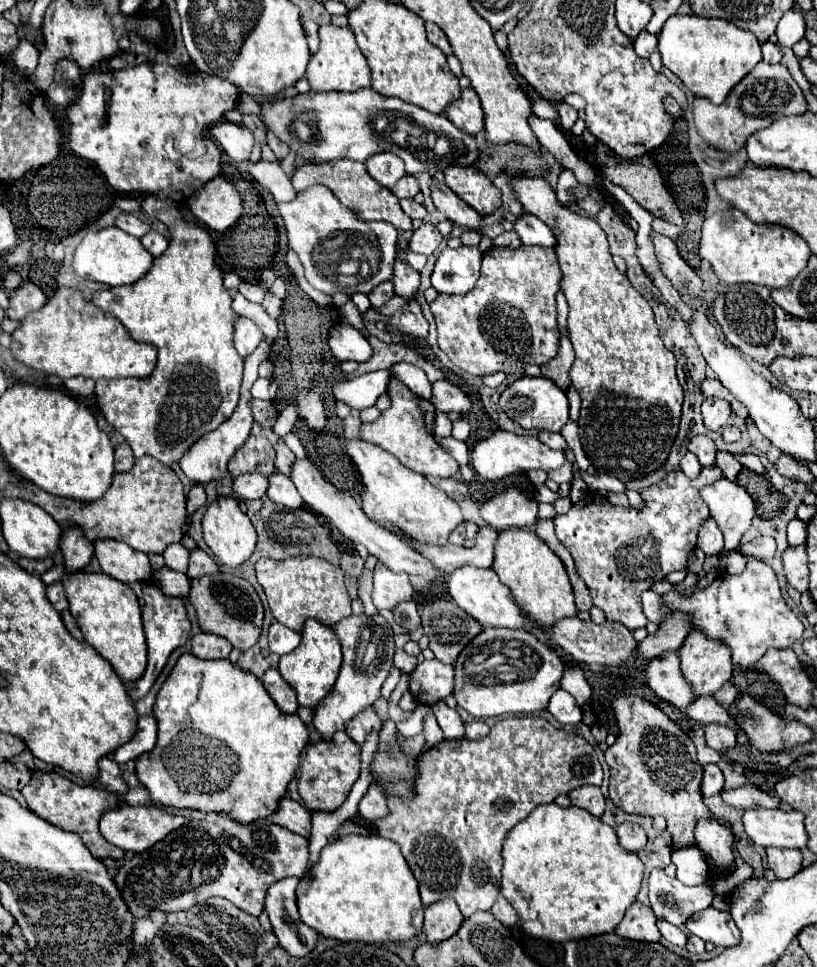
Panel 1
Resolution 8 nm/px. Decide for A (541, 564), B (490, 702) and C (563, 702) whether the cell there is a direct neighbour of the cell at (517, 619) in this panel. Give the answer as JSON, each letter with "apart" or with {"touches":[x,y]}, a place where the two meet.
{"A":{"touches":[514,599]},"B":{"touches":[510,628]},"C":"apart"}

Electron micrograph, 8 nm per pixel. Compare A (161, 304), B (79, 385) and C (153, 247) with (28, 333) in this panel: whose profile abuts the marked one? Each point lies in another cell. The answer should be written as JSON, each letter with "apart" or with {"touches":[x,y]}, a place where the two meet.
{"A":{"touches":[132,340]},"B":{"touches":[80,375]},"C":"apart"}

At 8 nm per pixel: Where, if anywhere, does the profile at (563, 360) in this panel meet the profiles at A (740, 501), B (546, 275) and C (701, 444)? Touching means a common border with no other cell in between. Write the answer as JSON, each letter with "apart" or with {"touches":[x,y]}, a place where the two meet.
{"A":"apart","B":{"touches":[555,354]},"C":"apart"}

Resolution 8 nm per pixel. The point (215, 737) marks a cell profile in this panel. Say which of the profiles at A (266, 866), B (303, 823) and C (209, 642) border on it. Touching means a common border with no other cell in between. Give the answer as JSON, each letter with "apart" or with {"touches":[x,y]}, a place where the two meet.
{"A":{"touches":[238,820]},"B":{"touches":[276,806]},"C":{"touches":[207,659]}}

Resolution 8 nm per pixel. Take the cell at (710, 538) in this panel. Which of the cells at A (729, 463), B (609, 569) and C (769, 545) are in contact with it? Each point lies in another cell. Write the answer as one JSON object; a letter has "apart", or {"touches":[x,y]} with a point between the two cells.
{"A":"apart","B":{"touches":[699,528]},"C":"apart"}

